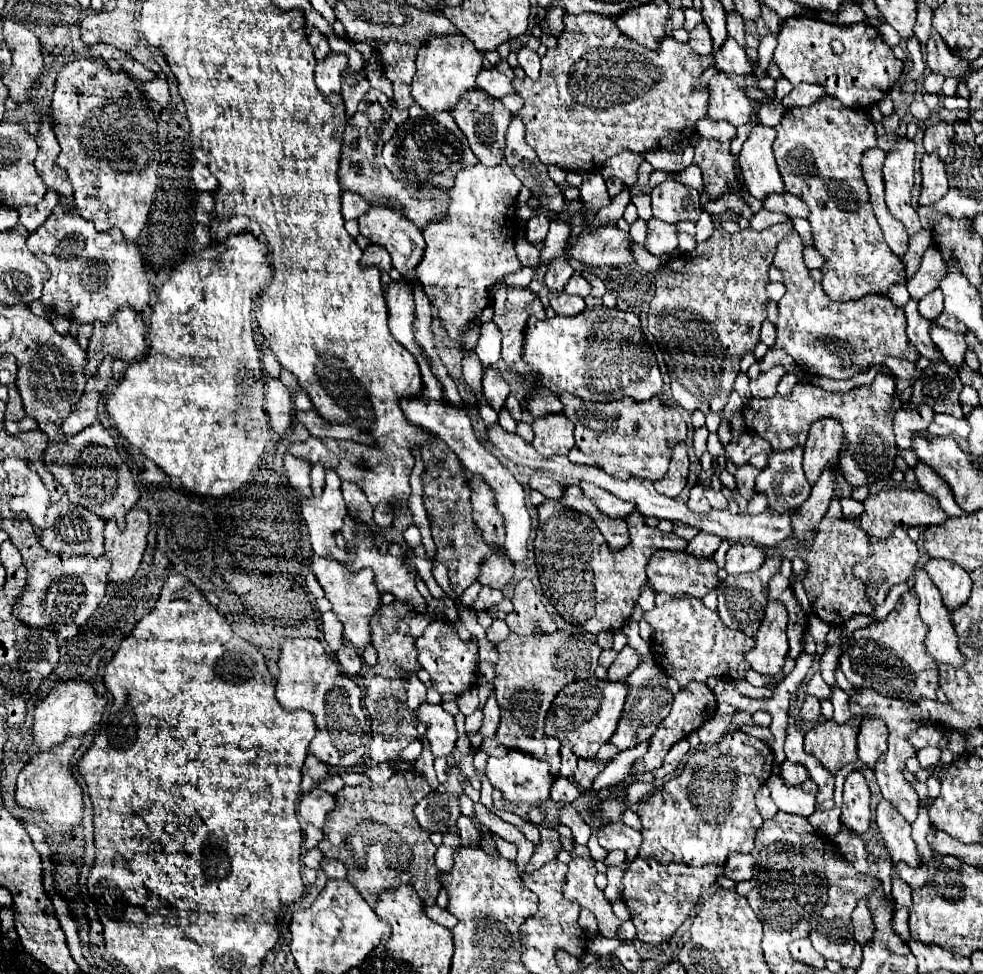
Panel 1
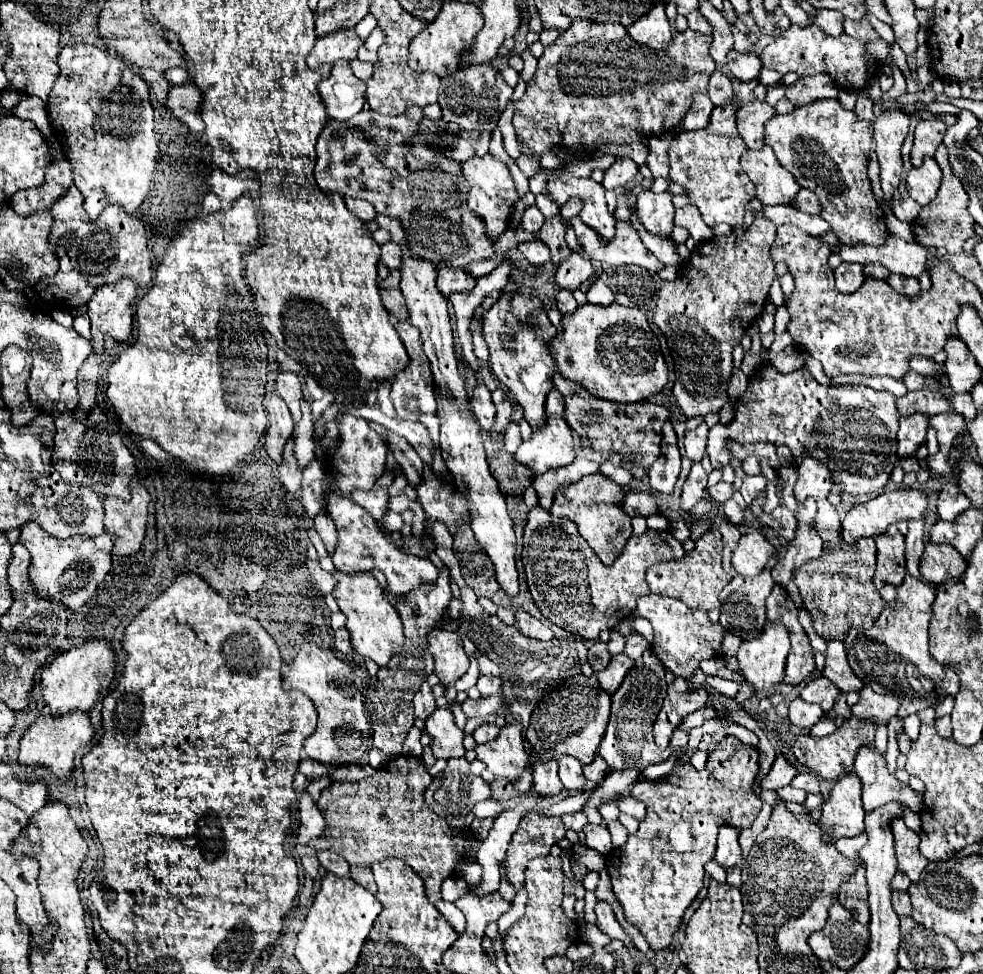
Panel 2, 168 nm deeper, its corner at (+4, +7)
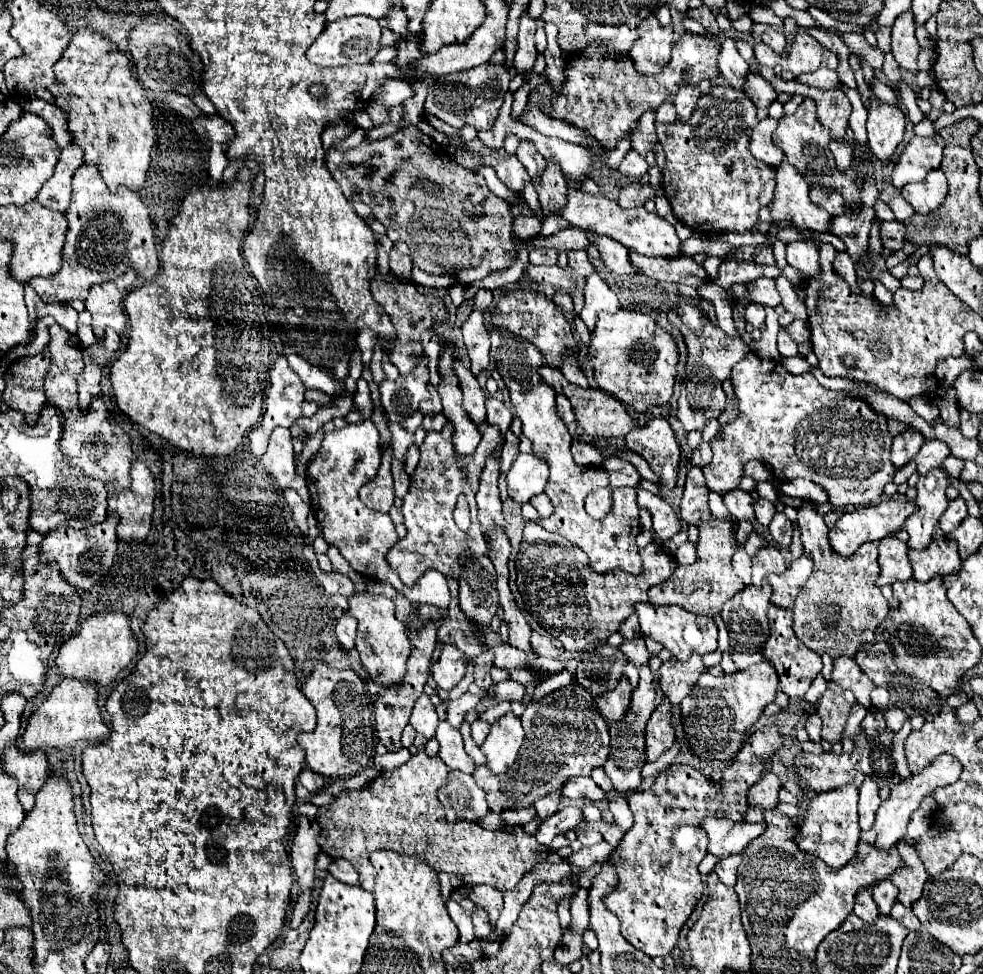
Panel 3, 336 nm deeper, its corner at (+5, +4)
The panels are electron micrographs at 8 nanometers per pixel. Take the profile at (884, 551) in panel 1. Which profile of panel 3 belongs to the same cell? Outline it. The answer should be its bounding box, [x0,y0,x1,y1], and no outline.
[877,536,913,586]

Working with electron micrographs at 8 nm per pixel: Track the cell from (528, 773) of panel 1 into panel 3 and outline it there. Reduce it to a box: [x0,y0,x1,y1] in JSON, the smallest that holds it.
[481,712,525,774]

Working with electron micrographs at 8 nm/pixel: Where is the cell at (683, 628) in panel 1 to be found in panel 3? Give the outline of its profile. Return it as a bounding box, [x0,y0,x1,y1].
[635,602,717,660]

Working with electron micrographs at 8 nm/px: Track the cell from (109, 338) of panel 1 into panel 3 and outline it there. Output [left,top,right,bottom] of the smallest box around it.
[85,269,136,340]

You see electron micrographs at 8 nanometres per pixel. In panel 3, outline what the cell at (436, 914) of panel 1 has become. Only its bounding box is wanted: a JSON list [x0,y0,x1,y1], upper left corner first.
[447,900,475,942]

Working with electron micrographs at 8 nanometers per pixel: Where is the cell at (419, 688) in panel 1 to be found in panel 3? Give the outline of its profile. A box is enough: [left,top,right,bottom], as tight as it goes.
[411,694,437,738]

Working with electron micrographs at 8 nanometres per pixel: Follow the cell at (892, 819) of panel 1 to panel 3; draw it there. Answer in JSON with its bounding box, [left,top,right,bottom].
[891,840,929,906]

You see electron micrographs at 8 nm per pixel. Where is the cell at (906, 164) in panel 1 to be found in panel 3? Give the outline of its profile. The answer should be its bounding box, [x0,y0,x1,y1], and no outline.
[867,100,905,162]

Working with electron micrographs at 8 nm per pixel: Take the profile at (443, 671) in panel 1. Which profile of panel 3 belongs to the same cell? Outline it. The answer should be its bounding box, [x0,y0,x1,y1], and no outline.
[433,644,469,690]

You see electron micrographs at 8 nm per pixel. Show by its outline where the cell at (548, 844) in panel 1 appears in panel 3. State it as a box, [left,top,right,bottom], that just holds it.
[317,748,549,902]

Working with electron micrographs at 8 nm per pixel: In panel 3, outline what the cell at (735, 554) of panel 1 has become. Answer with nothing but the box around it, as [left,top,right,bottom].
[751,544,785,586]

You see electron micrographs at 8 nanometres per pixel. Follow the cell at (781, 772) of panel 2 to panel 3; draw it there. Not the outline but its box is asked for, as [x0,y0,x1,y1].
[747,772,781,810]

